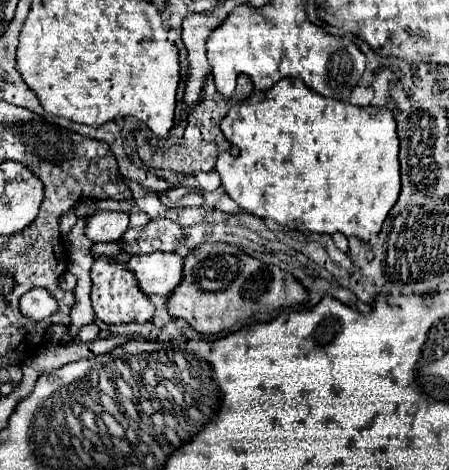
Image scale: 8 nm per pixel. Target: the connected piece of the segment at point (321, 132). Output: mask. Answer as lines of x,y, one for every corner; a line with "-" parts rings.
284,78
270,90
254,92
250,98
234,104
222,120
222,132
230,144
240,148
240,156
220,154
214,170
220,174
226,194
244,212
262,220
274,220
298,232
342,232
368,242
372,234
380,232
382,222
398,200
398,134
396,120
388,108
358,108
312,92
298,78

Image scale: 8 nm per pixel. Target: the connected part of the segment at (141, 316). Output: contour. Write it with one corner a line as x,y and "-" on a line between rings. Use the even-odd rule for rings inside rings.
100,256
90,272
92,278
92,310
96,318
104,324
146,324
154,316
154,304
150,298
140,290
132,272
124,268
124,264
114,264
106,256

